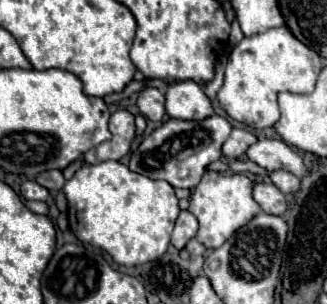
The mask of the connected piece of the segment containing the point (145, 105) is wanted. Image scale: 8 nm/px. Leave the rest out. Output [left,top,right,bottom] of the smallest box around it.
[138,87,166,121]

